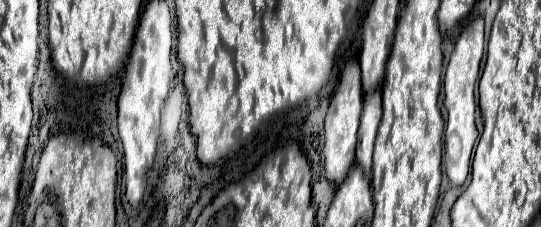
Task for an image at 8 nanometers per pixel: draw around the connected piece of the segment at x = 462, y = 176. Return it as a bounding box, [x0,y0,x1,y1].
[442,17,485,187]

